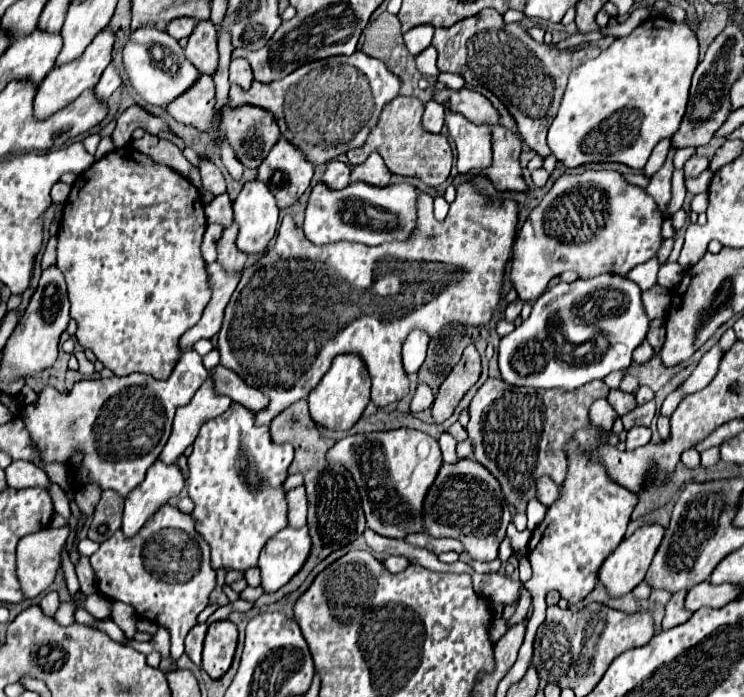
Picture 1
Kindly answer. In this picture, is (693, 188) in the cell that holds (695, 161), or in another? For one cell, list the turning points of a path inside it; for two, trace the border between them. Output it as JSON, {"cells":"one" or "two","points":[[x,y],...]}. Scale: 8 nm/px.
{"cells":"two","points":[[685,179],[698,178],[698,176],[701,176],[707,169],[709,169]]}

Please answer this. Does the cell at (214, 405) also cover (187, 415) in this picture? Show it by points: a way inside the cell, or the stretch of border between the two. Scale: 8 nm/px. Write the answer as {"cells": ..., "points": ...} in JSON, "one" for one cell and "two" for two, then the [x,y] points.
{"cells":"one","points":[[201,411]]}

